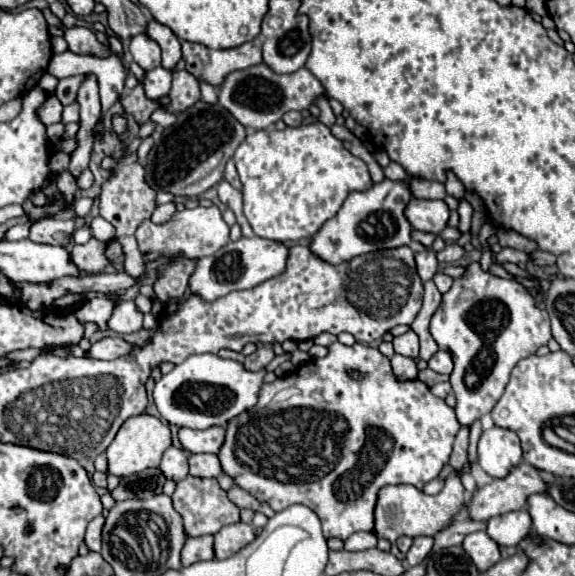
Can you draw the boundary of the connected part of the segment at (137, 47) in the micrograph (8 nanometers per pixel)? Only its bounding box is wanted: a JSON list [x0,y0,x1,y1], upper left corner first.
[130,33,160,71]

